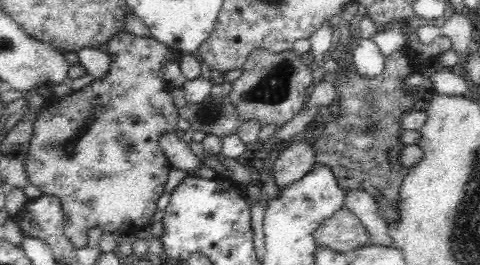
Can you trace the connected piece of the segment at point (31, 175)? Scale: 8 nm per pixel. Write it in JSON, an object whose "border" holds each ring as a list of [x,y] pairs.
{"border":[[[125,29],[116,32],[116,35],[113,35],[112,39],[108,39],[103,49],[106,54],[108,54],[108,58],[110,58],[108,73],[100,80],[93,80],[80,91],[74,91],[70,96],[59,98],[51,102],[48,106],[45,106],[45,110],[42,111],[40,116],[33,122],[34,137],[32,137],[32,145],[30,145],[28,159],[26,159],[26,174],[29,183],[38,187],[38,189],[42,191],[42,194],[54,195],[57,199],[60,199],[65,215],[64,233],[74,244],[74,247],[77,248],[84,247],[86,233],[89,229],[94,227],[100,227],[105,232],[110,233],[116,230],[125,233],[131,227],[143,227],[152,219],[152,215],[156,212],[157,200],[163,195],[168,172],[172,169],[160,148],[160,136],[179,131],[177,122],[181,119],[179,109],[174,105],[170,87],[165,82],[161,70],[165,63],[180,56],[180,52],[156,41],[152,36],[141,38],[137,35],[132,35],[132,33],[128,33]]]}

